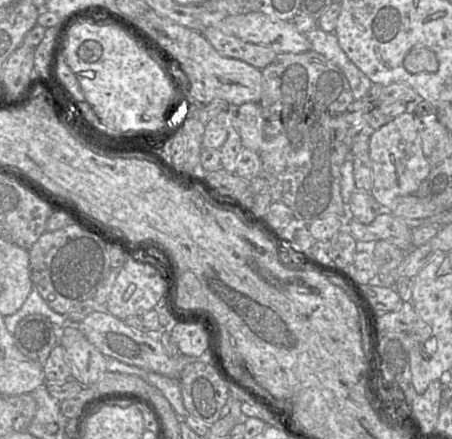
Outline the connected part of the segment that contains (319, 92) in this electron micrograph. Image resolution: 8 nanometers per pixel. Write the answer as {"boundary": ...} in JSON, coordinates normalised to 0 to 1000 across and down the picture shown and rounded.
{"boundary":[[[679,116],[673,121],[662,121],[662,123],[648,123],[648,121],[617,121],[613,123],[613,128],[608,130],[608,134],[593,148],[588,150],[584,157],[577,159],[580,166],[580,214],[577,214],[577,223],[573,230],[573,241],[577,246],[580,253],[580,267],[582,267],[582,276],[584,276],[584,314],[582,314],[582,323],[580,330],[575,335],[575,342],[571,346],[573,358],[575,358],[575,367],[577,367],[577,383],[575,383],[575,394],[573,394],[573,405],[582,405],[586,408],[600,431],[600,446],[604,449],[604,462],[606,460],[622,460],[626,465],[631,465],[633,469],[637,469],[653,499],[668,503],[675,513],[686,513],[690,506],[704,501],[704,499],[712,499],[726,490],[735,490],[735,487],[743,487],[750,492],[759,492],[759,487],[763,487],[768,492],[768,522],[770,522],[770,508],[774,506],[777,499],[781,499],[774,490],[772,490],[772,476],[770,476],[770,465],[763,465],[757,446],[754,446],[754,378],[757,374],[770,364],[770,362],[779,362],[777,360],[777,335],[779,335],[779,326],[783,321],[783,314],[792,308],[792,305],[810,305],[816,312],[841,289],[845,289],[847,285],[856,282],[858,278],[863,278],[865,273],[869,273],[876,264],[881,264],[883,260],[898,255],[898,253],[907,253],[916,257],[916,244],[918,239],[896,239],[896,235],[889,232],[869,232],[869,235],[841,235],[838,239],[834,239],[825,251],[821,251],[816,257],[810,257],[801,264],[801,269],[788,280],[788,282],[777,282],[770,280],[763,271],[761,271],[761,255],[763,251],[770,246],[770,241],[785,228],[781,214],[779,214],[779,205],[772,191],[772,185],[768,182],[765,173],[761,171],[761,166],[757,164],[757,159],[732,137],[723,134],[719,128],[697,118],[697,116]]]}

